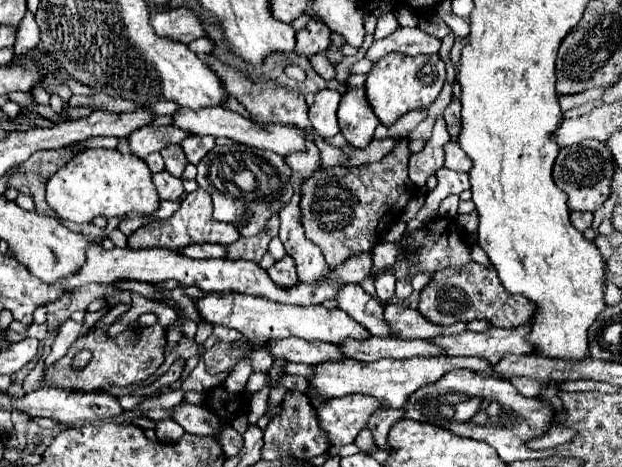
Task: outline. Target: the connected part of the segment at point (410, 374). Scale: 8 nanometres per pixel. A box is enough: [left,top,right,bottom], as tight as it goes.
[311,357,507,409]

